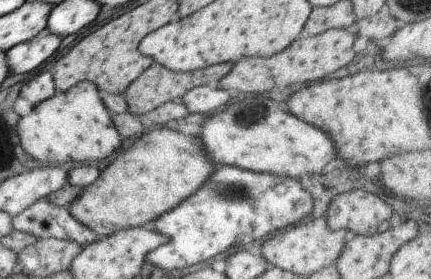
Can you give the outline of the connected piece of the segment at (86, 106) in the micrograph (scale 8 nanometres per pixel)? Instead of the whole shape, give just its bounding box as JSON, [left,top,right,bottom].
[16,80,123,166]

